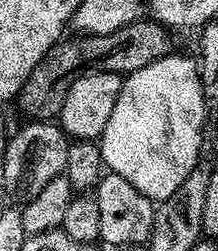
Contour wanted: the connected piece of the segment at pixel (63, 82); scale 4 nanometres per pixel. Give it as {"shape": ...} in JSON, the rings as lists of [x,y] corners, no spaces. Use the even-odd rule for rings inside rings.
{"shape":[[[140,19],[120,27],[115,33],[105,35],[73,35],[62,38],[35,65],[31,75],[24,82],[17,98],[17,105],[27,115],[37,121],[56,118],[63,107],[67,91],[78,76],[87,70],[115,72],[126,75],[137,72],[151,61],[161,59],[170,52],[168,30],[153,19]]]}

